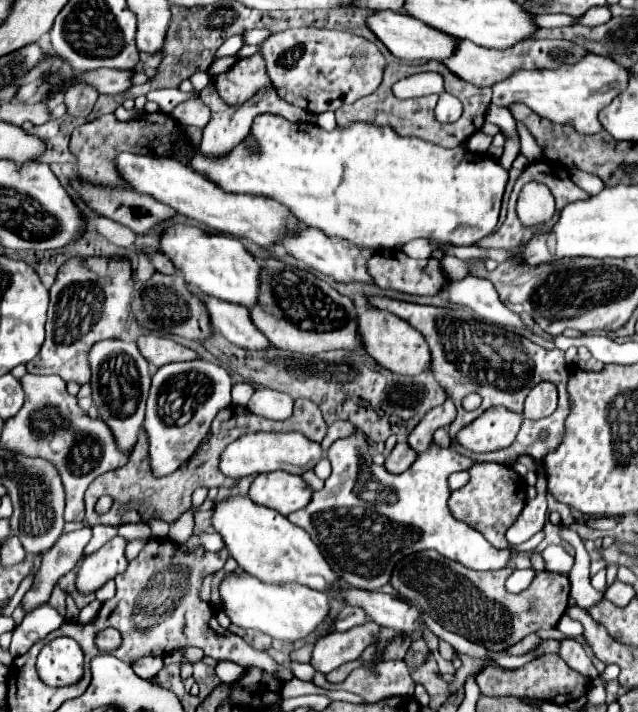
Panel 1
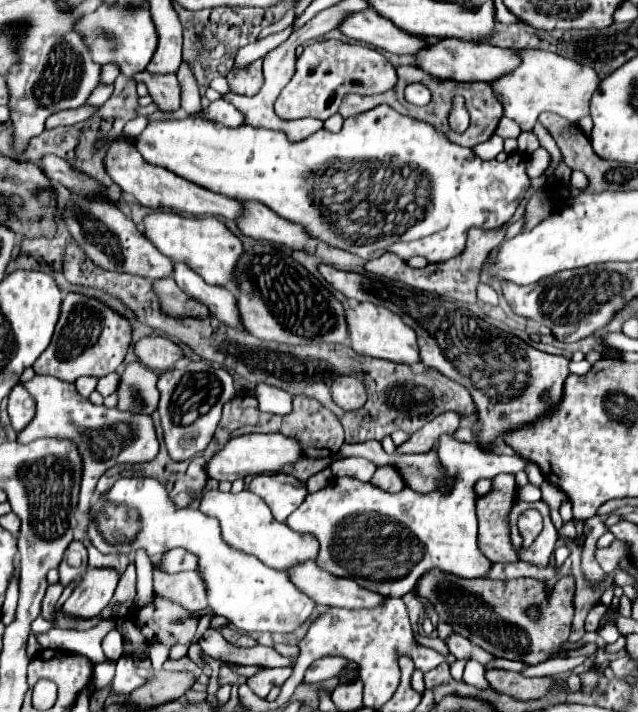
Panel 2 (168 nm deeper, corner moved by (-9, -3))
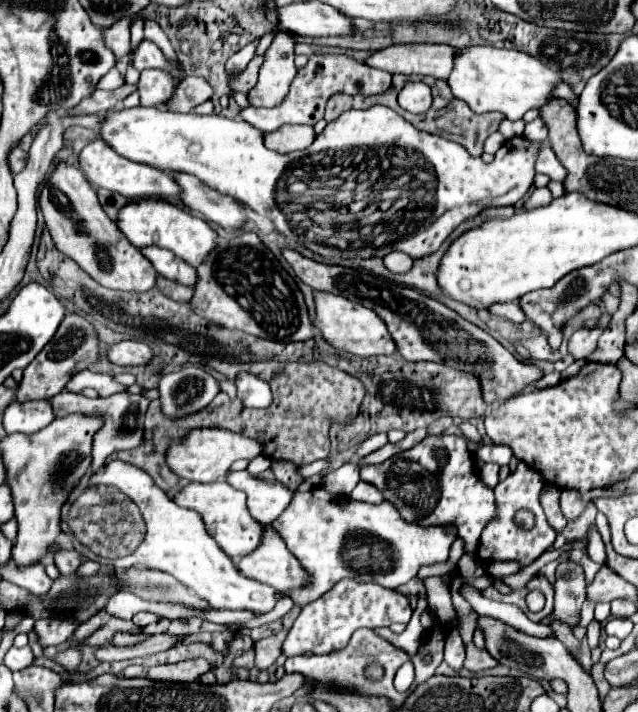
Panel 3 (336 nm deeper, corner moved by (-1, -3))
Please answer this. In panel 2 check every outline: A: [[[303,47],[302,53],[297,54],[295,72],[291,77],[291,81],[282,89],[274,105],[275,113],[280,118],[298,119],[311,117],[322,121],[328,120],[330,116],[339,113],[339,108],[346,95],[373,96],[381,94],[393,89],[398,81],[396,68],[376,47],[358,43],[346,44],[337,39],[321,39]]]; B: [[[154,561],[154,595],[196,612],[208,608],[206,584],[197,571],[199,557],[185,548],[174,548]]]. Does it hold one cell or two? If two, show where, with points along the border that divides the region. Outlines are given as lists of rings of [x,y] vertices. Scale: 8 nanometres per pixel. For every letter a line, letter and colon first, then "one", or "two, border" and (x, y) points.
A: one
B: two, border (155, 568), (161, 568), (170, 572), (196, 571)

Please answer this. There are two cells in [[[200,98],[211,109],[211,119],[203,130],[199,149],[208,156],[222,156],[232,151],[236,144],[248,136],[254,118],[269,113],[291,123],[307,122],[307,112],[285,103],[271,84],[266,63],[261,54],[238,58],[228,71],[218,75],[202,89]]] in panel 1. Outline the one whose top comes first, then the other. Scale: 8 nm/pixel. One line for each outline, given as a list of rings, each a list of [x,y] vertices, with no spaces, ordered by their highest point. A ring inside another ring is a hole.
[[[261,54],[238,58],[232,68],[216,77],[213,84],[220,97],[231,105],[244,103],[260,88],[272,85]]]
[[[208,82],[208,85],[199,93],[202,102],[211,109],[211,119],[203,130],[202,139],[198,145],[202,153],[208,156],[222,156],[232,151],[232,148],[236,147],[236,144],[248,136],[254,118],[258,117],[258,115],[269,113],[283,117],[283,119],[287,119],[287,121],[291,123],[302,123],[308,120],[306,111],[285,103],[278,97],[272,85],[260,88],[251,99],[236,105],[226,103],[226,101],[220,97],[220,94],[217,93],[213,82]]]

